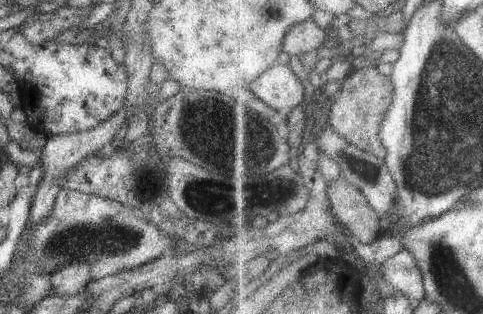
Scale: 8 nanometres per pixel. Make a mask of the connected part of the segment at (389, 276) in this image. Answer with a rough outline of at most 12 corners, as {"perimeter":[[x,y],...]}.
{"perimeter":[[405,249],[383,276],[410,298],[426,298],[416,256]]}

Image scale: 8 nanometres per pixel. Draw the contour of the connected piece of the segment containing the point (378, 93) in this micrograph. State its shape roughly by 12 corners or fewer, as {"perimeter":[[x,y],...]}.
{"perimeter":[[354,71],[332,98],[330,124],[368,152],[388,150],[392,75]]}

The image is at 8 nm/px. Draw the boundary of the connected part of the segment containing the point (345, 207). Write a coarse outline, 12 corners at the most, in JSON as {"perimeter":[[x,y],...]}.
{"perimeter":[[342,176],[329,198],[339,222],[361,242],[382,237],[382,217]]}

